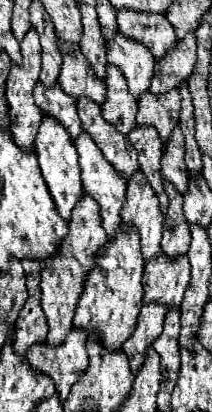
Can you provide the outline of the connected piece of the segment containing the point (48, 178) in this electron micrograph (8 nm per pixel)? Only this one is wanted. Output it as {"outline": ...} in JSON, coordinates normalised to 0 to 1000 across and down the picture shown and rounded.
{"outline":[[[203,282],[203,301],[193,301],[175,340],[165,340],[165,374],[175,374],[184,403],[193,403],[203,432],[222,442],[231,471],[269,500],[269,515],[307,539],[325,539],[344,500],[401,471],[392,447],[382,447],[382,413],[373,413],[373,393],[363,393],[373,379],[363,379],[363,364],[344,354],[344,340],[325,335],[316,316],[269,291],[250,291],[241,282]]]}

